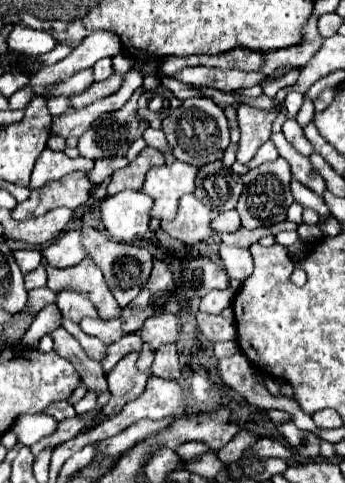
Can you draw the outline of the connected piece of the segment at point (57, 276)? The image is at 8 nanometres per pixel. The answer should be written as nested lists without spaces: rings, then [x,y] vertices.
[[[89,257],[83,259],[79,265],[67,269],[55,269],[51,265],[45,265],[45,269],[47,269],[47,287],[51,291],[71,289],[87,295],[89,301],[99,311],[101,319],[117,319],[121,315],[121,307],[117,305],[113,293],[105,285],[101,269],[97,269],[97,265],[89,261]]]

